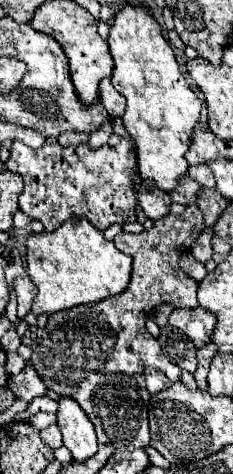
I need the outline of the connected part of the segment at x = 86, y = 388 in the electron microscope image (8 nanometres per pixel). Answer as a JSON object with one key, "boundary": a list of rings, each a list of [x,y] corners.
{"boundary":[[[191,204],[183,214],[169,214],[157,220],[151,230],[143,230],[141,234],[121,232],[119,236],[115,236],[113,242],[119,250],[131,254],[133,258],[133,274],[127,292],[123,292],[123,296],[115,296],[115,300],[103,300],[103,304],[89,304],[87,308],[71,308],[71,312],[57,312],[55,316],[49,316],[47,326],[37,332],[37,338],[31,344],[31,352],[33,352],[31,366],[37,370],[37,374],[41,376],[41,380],[49,390],[73,398],[83,408],[83,412],[89,416],[89,420],[95,426],[99,444],[111,444],[115,446],[115,450],[137,450],[149,446],[147,406],[151,396],[145,388],[143,370],[159,368],[173,382],[177,382],[181,374],[181,368],[173,366],[173,363],[167,360],[167,356],[161,352],[159,342],[147,332],[145,320],[151,314],[151,310],[163,302],[170,302],[176,308],[197,307],[199,284],[179,268],[179,258],[183,250],[191,248],[193,256],[199,262],[207,262],[211,258],[211,228],[205,228],[199,208]]]}

